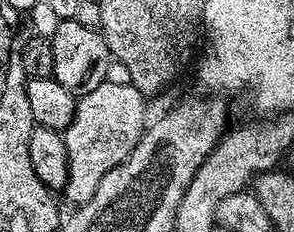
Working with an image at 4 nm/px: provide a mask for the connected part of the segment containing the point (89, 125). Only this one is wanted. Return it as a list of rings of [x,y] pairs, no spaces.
[[[105,80],[96,87],[96,91],[88,91],[88,95],[77,98],[74,106],[74,114],[64,130],[66,138],[66,151],[68,153],[68,177],[64,188],[64,195],[73,203],[81,203],[94,194],[96,187],[100,187],[100,179],[122,160],[125,160],[125,149],[136,138],[141,136],[146,117],[147,98],[130,83],[112,83]]]

